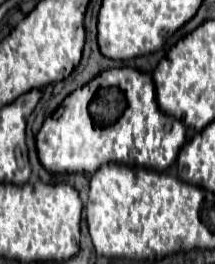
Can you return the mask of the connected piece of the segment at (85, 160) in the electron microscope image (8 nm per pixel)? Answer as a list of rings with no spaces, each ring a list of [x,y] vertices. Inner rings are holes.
[[[110,68],[92,78],[82,88],[74,90],[64,102],[50,114],[36,136],[38,158],[48,172],[84,172],[94,174],[100,166],[118,162],[126,166],[144,166],[158,172],[170,168],[176,160],[186,138],[186,128],[180,120],[162,114],[156,104],[156,88],[150,74],[134,68]],[[102,88],[118,88],[124,94],[124,112],[116,116],[112,124],[92,128],[92,114],[88,110],[92,98]]]

